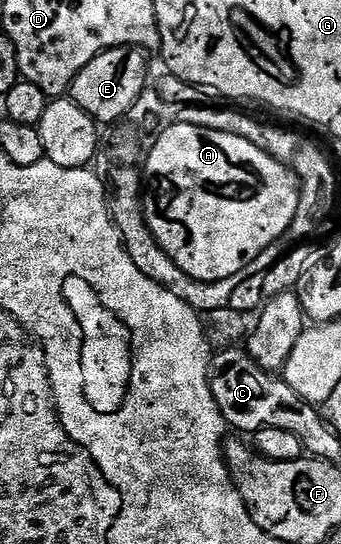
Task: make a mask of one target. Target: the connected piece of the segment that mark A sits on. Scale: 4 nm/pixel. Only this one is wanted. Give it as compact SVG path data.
M176 123L163 132L147 156L143 214L147 229L165 255L185 275L206 283L237 275L267 247L286 238L297 215L299 191L299 180L286 164L241 135Z

